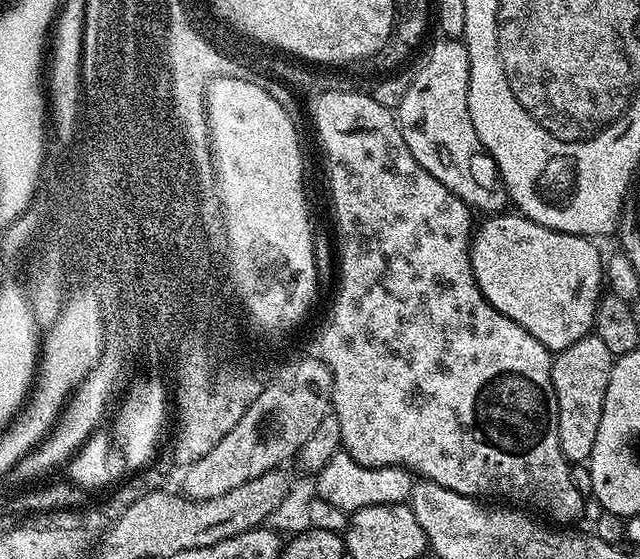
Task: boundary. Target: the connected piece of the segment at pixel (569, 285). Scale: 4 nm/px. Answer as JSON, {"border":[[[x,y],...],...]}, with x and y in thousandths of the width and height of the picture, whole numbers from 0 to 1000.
{"border":[[[769,383],[742,403],[738,417],[734,469],[747,519],[791,569],[809,576],[816,590],[834,597],[847,619],[867,633],[897,619],[911,601],[927,592],[931,578],[931,547],[938,542],[945,513],[945,478],[941,451],[930,444],[927,431],[916,422],[898,422],[872,411],[859,411],[841,397],[811,383]]]}

